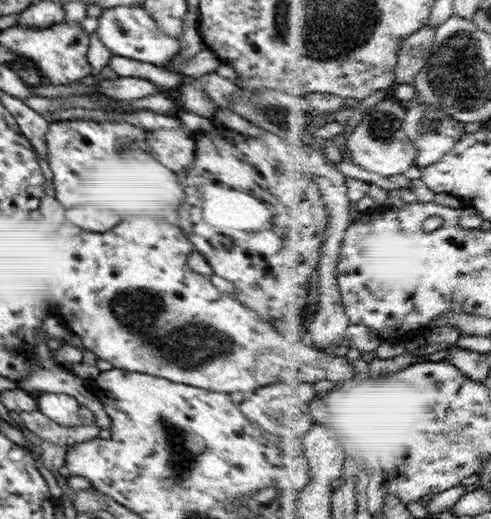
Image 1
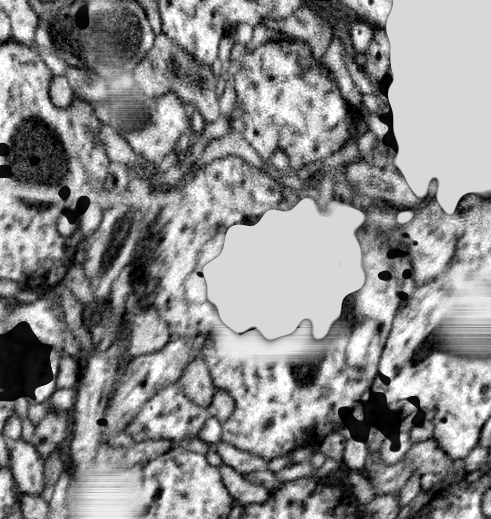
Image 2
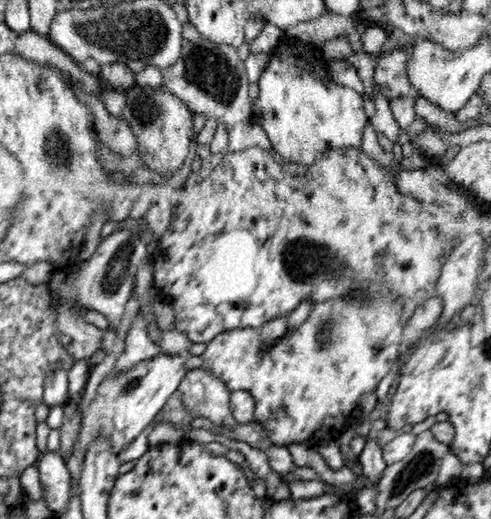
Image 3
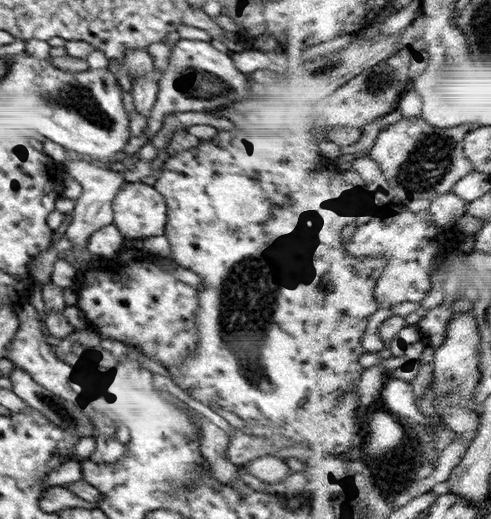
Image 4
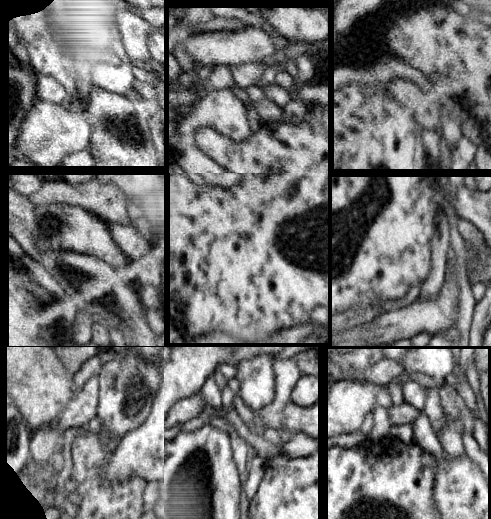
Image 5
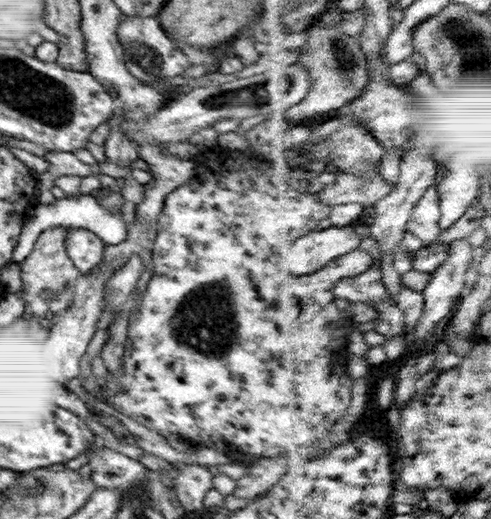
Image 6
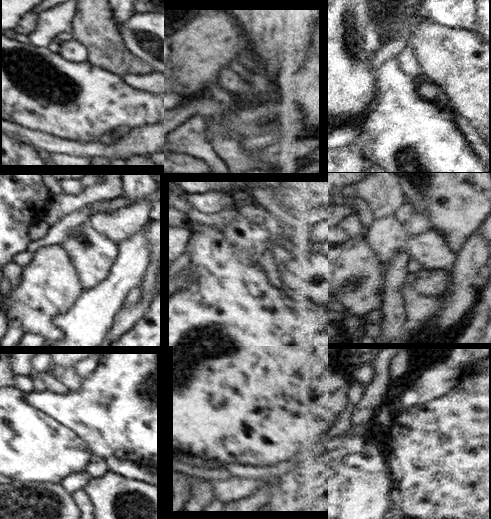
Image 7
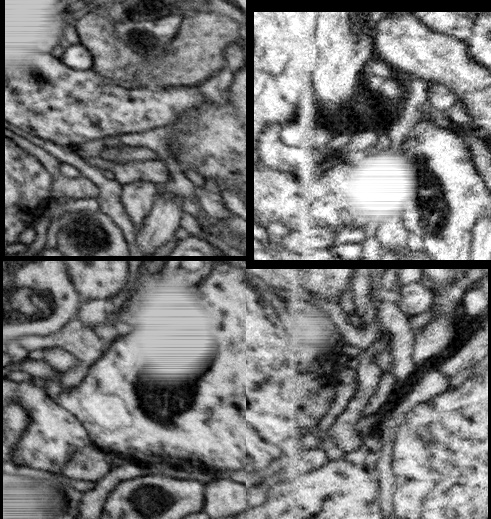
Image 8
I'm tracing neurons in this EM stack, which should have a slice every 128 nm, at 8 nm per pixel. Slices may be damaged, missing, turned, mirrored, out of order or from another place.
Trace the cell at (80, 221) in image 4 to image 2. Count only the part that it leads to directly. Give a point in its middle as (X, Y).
(197, 383)

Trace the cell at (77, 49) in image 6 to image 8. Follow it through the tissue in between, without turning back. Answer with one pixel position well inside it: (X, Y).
(198, 53)

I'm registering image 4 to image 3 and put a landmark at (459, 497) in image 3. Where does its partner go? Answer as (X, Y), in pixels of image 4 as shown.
(44, 464)

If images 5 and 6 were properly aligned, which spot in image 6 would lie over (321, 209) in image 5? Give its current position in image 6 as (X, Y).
(242, 327)

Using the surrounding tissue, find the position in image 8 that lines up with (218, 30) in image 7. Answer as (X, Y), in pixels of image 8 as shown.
(232, 16)

